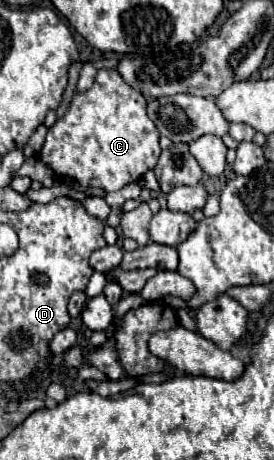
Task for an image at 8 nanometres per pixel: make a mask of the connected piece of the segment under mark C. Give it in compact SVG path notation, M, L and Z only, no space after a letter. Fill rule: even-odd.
M100 69L94 79L94 85L84 93L76 91L64 117L58 119L52 129L48 129L40 159L54 171L58 179L72 179L78 181L82 187L100 187L110 193L122 189L124 185L140 181L144 173L154 169L160 155L158 137L160 133L156 125L146 113L144 95L132 89L116 69Z

